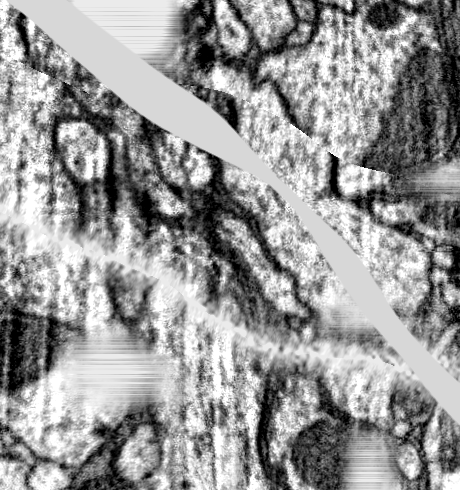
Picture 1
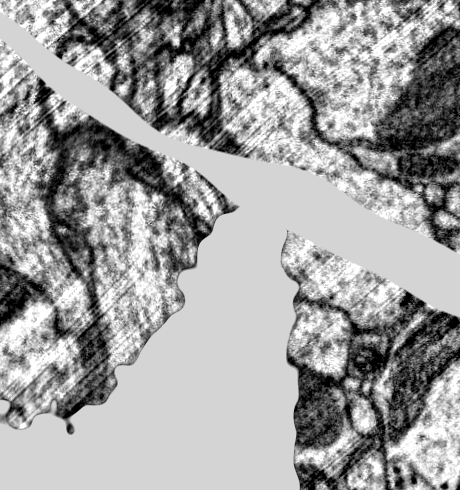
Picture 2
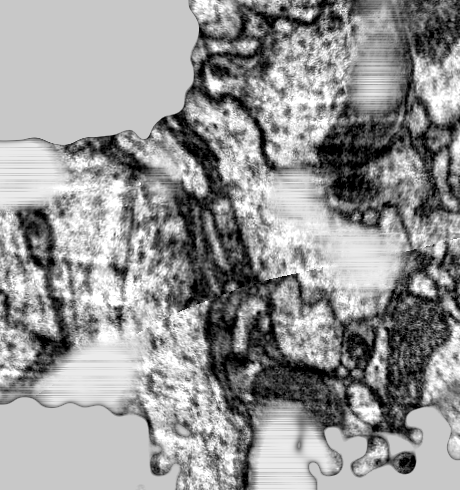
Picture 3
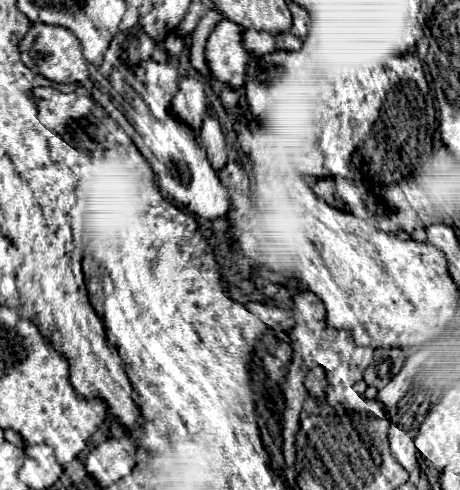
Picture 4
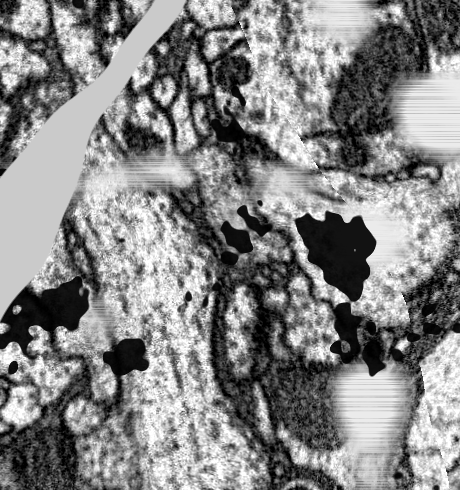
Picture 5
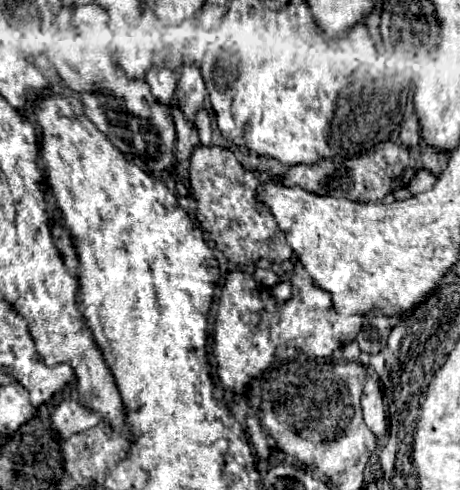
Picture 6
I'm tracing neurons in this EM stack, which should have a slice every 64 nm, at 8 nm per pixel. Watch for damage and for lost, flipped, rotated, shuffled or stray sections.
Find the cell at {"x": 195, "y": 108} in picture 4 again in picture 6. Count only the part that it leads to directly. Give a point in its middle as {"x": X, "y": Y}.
{"x": 162, "y": 81}

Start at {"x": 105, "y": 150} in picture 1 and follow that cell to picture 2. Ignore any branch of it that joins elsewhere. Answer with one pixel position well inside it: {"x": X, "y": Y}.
{"x": 85, "y": 66}

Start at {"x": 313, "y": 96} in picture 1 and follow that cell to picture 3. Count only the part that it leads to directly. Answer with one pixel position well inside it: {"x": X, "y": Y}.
{"x": 333, "y": 90}

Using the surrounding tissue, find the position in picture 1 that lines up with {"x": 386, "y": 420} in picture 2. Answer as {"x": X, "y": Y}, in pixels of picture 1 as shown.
{"x": 432, "y": 467}

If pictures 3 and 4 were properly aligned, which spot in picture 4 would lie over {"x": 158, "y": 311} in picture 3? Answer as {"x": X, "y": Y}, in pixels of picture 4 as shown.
{"x": 230, "y": 349}

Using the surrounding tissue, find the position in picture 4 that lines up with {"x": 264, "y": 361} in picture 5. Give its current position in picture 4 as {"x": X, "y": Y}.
{"x": 299, "y": 414}

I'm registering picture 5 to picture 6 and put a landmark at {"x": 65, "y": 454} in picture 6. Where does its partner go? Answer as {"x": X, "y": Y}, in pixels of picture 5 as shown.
{"x": 66, "y": 453}

